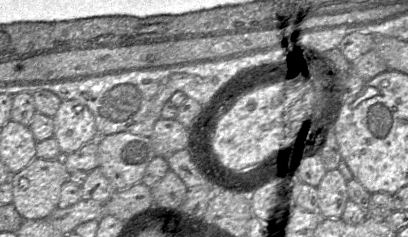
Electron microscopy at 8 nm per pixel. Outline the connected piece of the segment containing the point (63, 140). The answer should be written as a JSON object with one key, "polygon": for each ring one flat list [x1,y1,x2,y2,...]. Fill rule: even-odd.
{"polygon":[[62,101,53,119,54,138,63,155,78,151,98,139,94,116,79,101]]}

